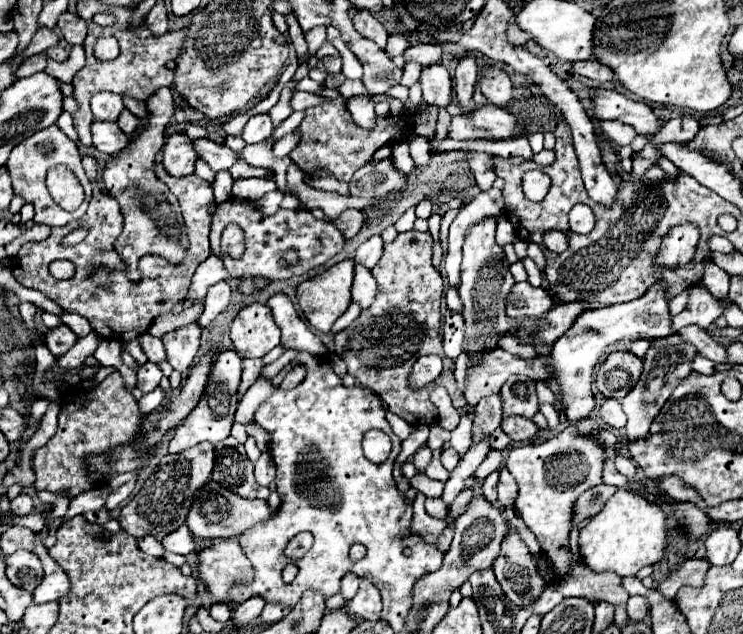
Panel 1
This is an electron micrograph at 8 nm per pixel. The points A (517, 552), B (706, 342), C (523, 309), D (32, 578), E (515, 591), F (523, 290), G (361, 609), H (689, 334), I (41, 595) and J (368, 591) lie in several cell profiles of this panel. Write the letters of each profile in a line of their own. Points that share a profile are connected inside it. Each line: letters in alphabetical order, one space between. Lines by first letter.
A E
B H
C F
D
G J
I

